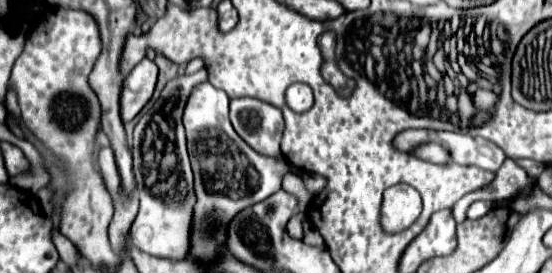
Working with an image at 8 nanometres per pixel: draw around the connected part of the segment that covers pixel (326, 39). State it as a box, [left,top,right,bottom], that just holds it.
[319,31,337,59]

